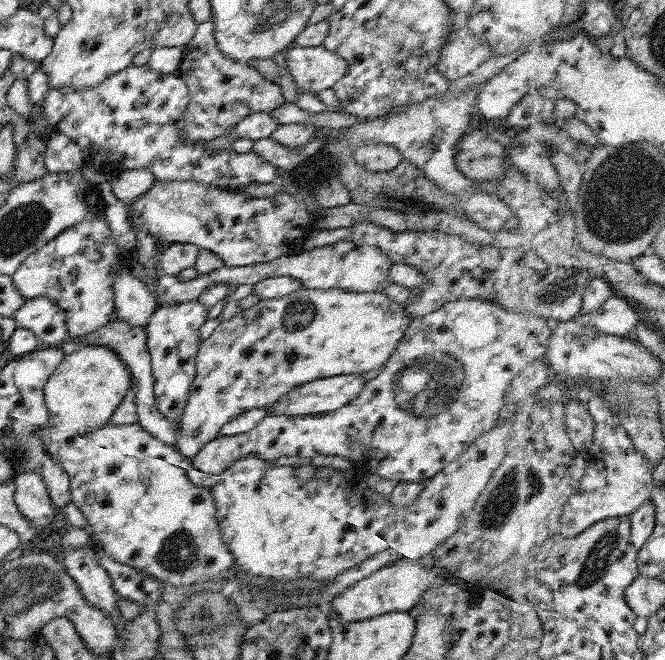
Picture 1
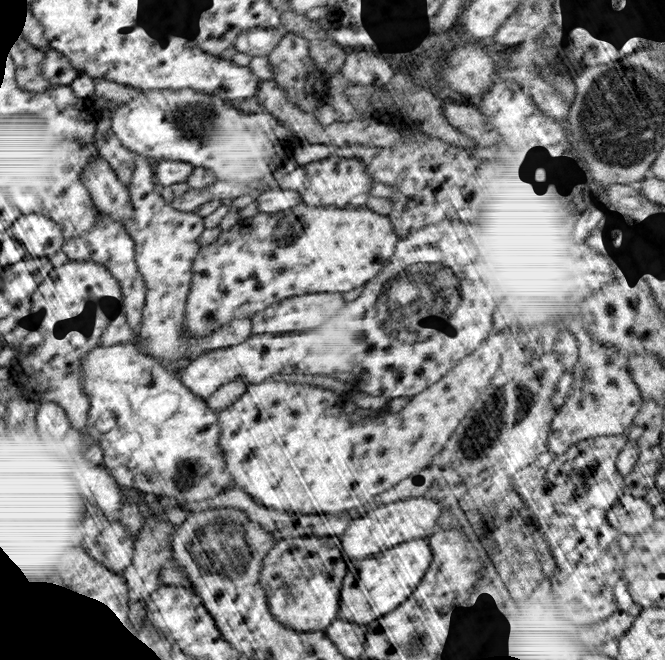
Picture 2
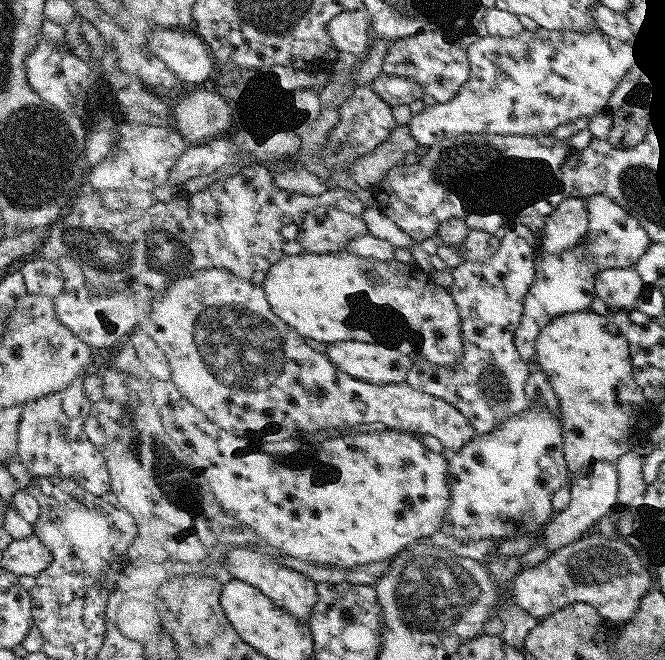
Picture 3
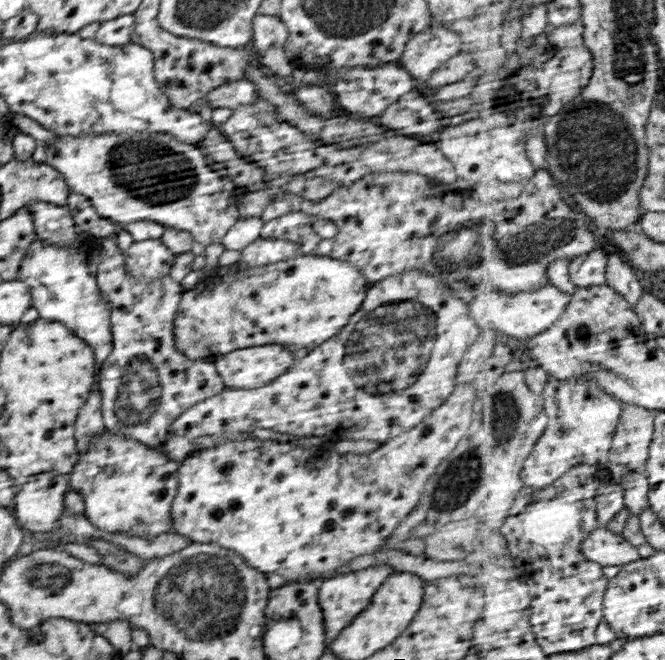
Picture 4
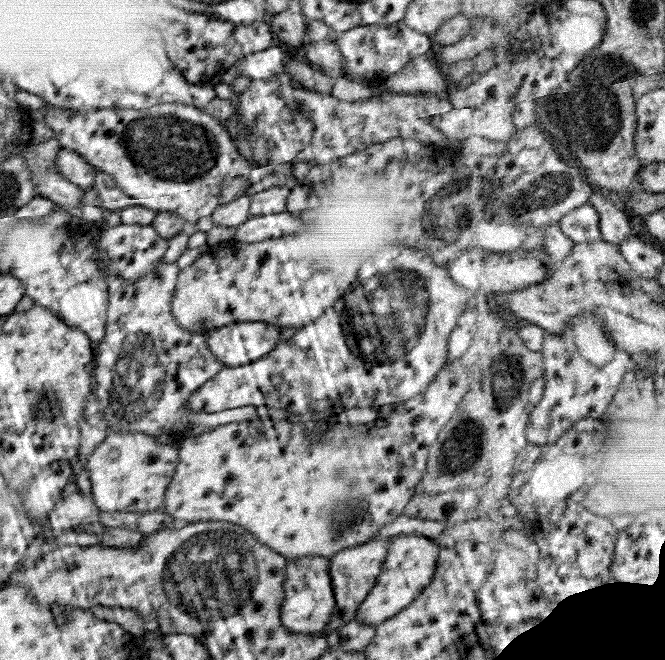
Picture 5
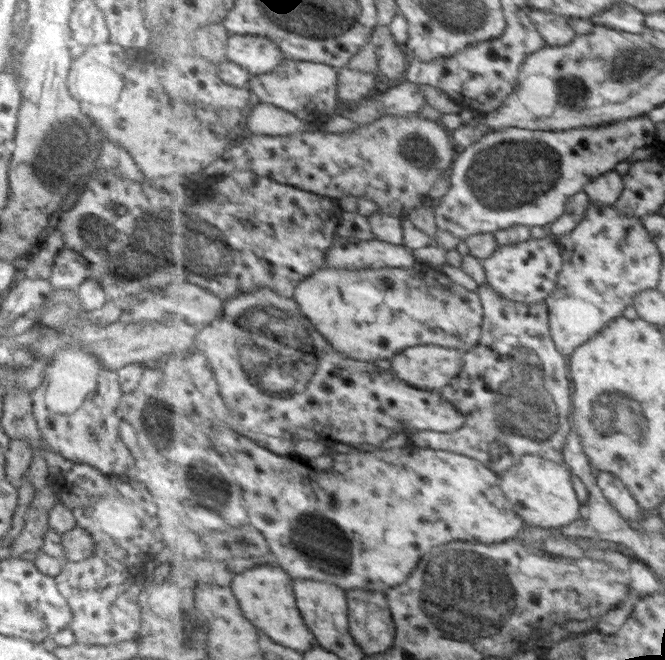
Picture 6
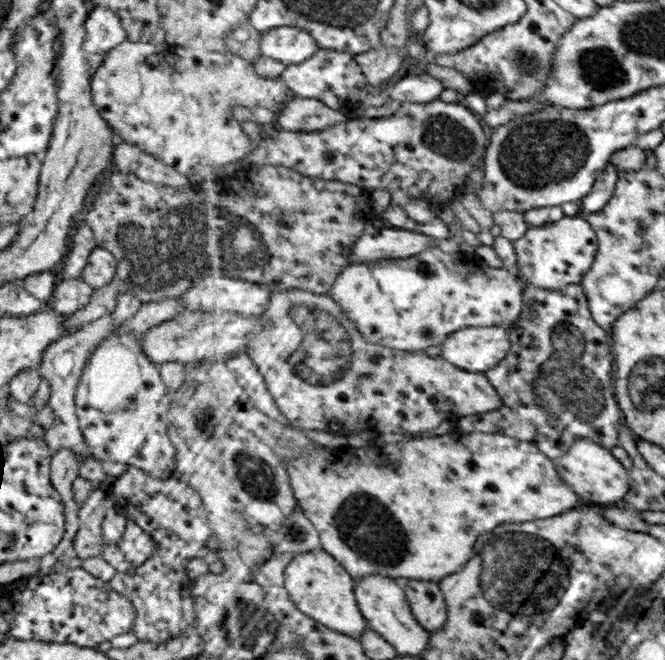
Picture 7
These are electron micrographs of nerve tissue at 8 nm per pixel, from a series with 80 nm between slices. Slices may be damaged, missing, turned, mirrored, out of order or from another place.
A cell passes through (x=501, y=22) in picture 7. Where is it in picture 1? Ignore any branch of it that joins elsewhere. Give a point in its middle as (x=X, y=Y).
(x=255, y=15)

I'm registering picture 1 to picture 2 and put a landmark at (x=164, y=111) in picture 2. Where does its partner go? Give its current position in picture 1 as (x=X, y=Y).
(x=172, y=198)

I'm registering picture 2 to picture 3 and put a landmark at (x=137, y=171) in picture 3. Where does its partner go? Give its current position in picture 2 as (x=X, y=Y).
(x=523, y=127)

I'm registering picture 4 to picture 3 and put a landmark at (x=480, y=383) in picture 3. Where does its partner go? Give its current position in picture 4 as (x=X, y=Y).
(x=151, y=389)

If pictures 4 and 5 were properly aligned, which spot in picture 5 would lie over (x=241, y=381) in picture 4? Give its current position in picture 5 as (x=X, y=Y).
(x=239, y=358)

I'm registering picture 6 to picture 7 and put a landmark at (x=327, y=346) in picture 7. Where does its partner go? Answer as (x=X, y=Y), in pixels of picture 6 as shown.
(x=286, y=356)

